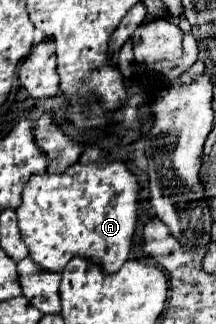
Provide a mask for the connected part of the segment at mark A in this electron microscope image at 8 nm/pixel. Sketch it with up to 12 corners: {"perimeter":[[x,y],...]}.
{"perimeter":[[120,161],[28,181],[30,259],[112,275],[128,261],[138,181]]}

